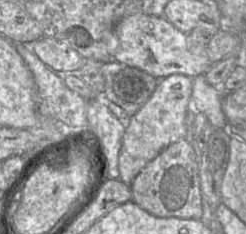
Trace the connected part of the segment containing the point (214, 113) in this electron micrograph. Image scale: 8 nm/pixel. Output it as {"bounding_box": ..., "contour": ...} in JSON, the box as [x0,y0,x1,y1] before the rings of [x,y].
{"bounding_box":[192,74,227,128],"contour":[[[204,74],[192,79],[192,107],[196,112],[205,114],[208,122],[216,128],[227,128],[227,119],[222,111],[221,87],[210,85]]]}

